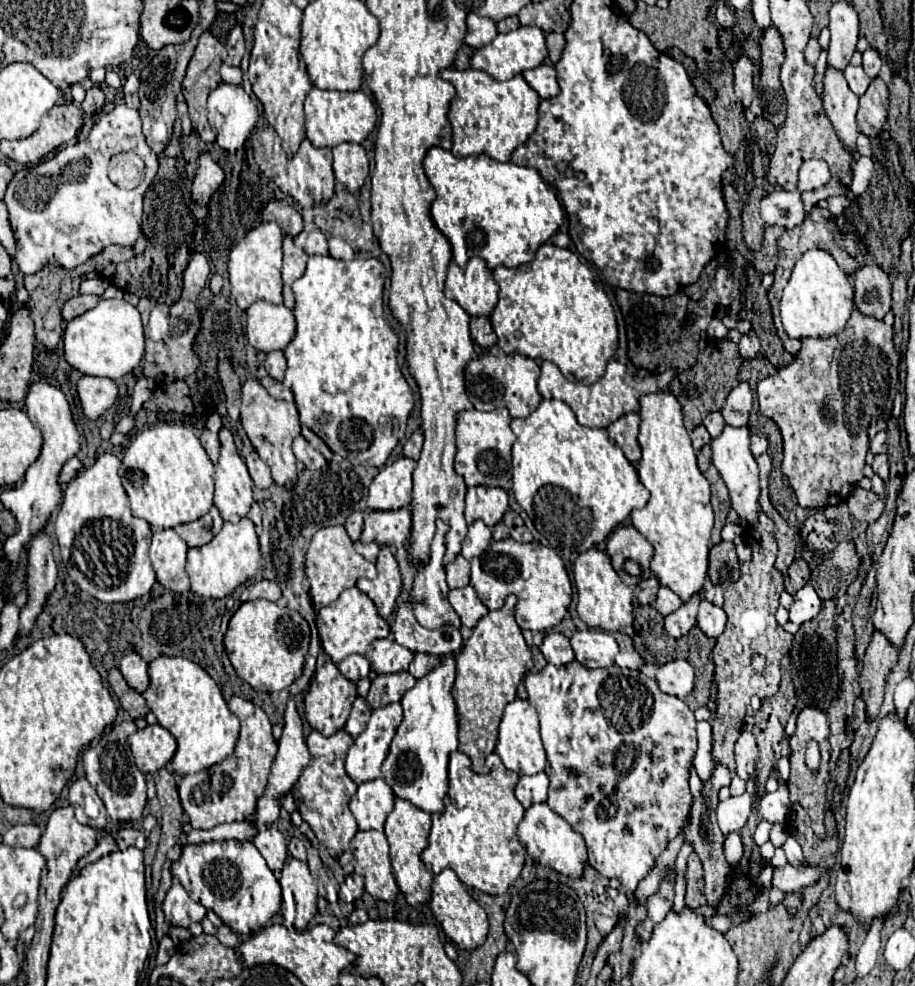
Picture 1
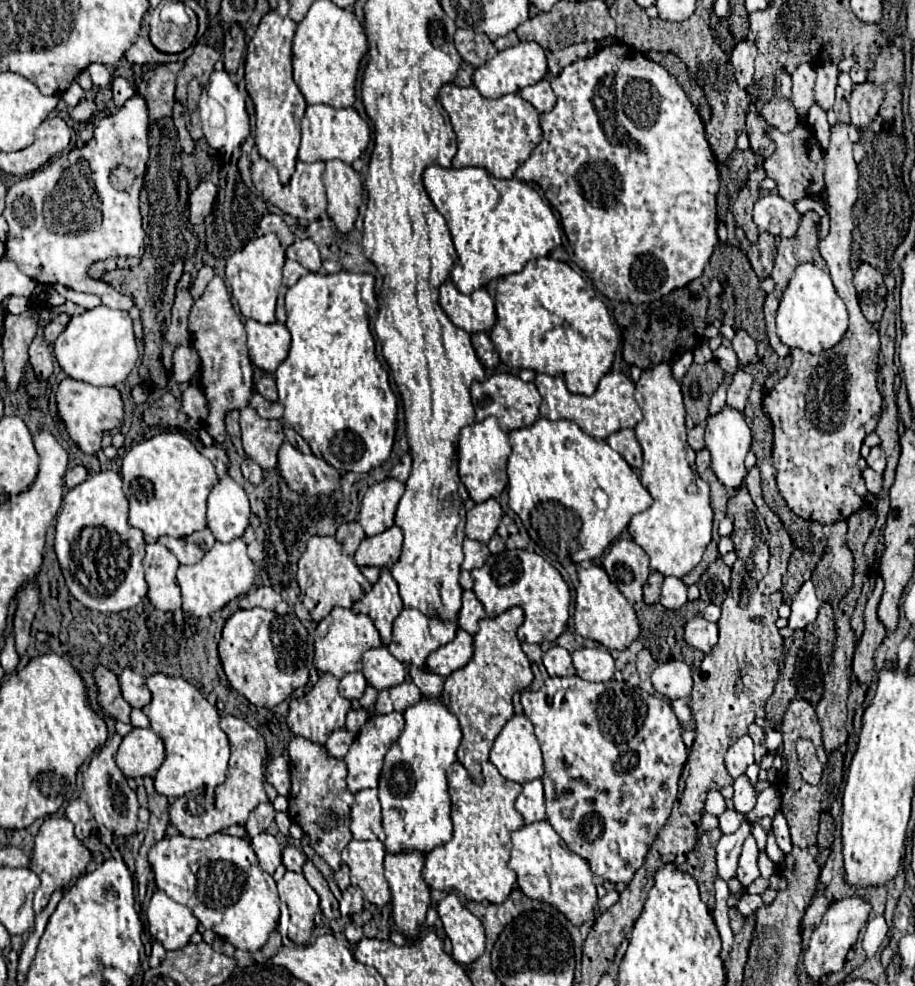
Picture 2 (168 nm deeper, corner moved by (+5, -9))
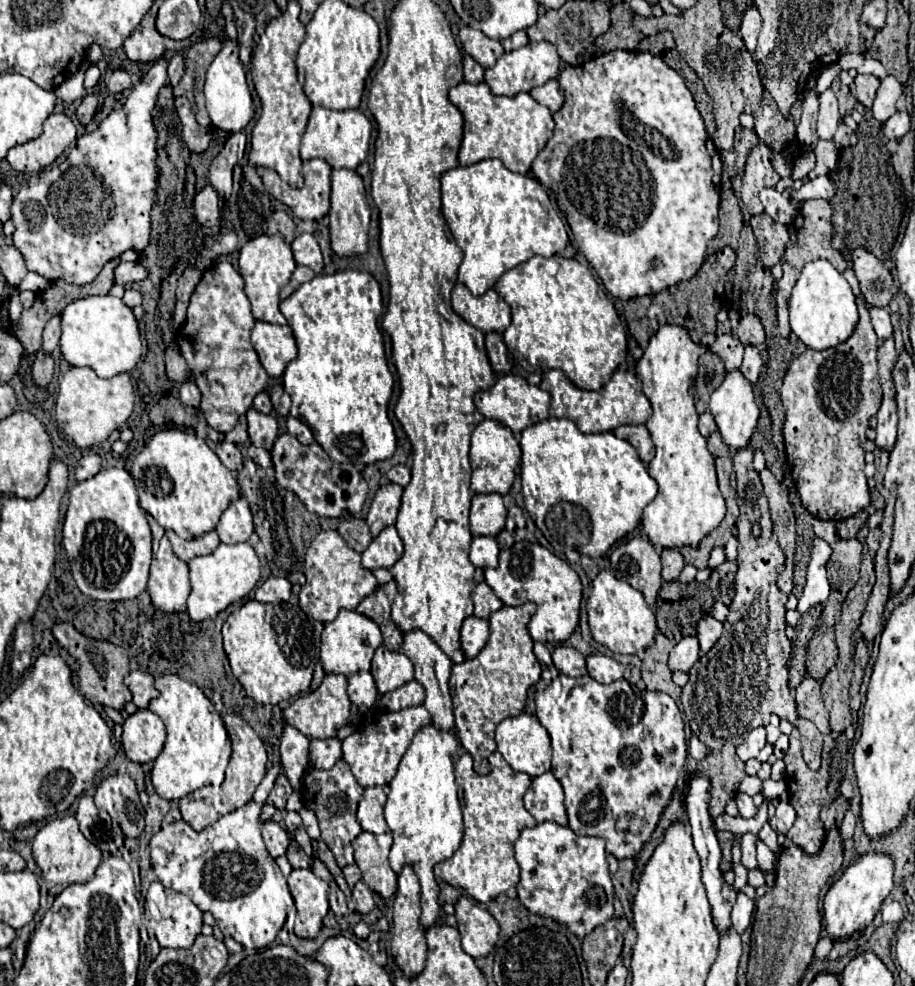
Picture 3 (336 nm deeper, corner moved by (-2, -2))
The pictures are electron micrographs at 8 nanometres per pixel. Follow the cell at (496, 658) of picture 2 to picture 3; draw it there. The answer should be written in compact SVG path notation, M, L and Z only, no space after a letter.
M534 602L522 606L502 606L496 610L490 622L490 638L476 658L466 660L464 664L452 666L450 672L450 694L454 700L456 732L460 744L474 758L474 768L480 774L490 772L488 756L496 750L494 730L496 726L510 716L518 716L526 708L528 688L536 686L540 680L540 664L532 652L532 636L528 634L528 622L536 612Z

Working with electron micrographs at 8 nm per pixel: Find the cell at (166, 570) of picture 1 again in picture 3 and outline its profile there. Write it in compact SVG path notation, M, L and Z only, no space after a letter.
M162 536L160 548L152 558L148 594L152 604L166 613L186 612L190 594L188 564L172 552L166 536Z

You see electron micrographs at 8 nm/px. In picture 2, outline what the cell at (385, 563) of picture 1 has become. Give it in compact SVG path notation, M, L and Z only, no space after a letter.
M387 567L381 569L381 575L379 575L377 583L371 587L371 591L363 599L353 603L351 609L355 613L369 615L373 619L377 631L381 633L383 645L389 645L389 641L391 641L391 627L393 627L395 617L403 609L403 601L399 597L397 583L391 577L391 571Z

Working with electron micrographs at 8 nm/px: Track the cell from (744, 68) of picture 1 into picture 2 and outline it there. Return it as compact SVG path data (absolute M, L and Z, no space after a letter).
M751 39L741 41L735 45L733 53L731 53L731 63L735 69L735 79L737 85L741 89L747 89L753 81L753 67L755 67L755 55L757 55L757 47Z

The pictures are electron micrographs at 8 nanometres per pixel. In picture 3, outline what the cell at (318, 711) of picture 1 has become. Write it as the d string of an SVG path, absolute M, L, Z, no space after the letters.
M326 674L322 684L314 692L306 696L298 696L288 708L284 708L286 724L298 728L306 738L334 738L336 732L348 722L348 716L350 716L352 704L348 700L346 686L348 686L346 676Z

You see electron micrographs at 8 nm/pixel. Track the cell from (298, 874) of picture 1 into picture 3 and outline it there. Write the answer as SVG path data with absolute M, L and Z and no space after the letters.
M292 870L288 876L288 908L295 906L294 932L300 938L316 938L322 918L328 914L328 884L312 874L312 870Z

